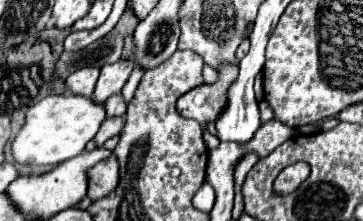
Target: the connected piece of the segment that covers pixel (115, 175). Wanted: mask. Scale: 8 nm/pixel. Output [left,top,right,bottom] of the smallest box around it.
[88,157,120,201]

